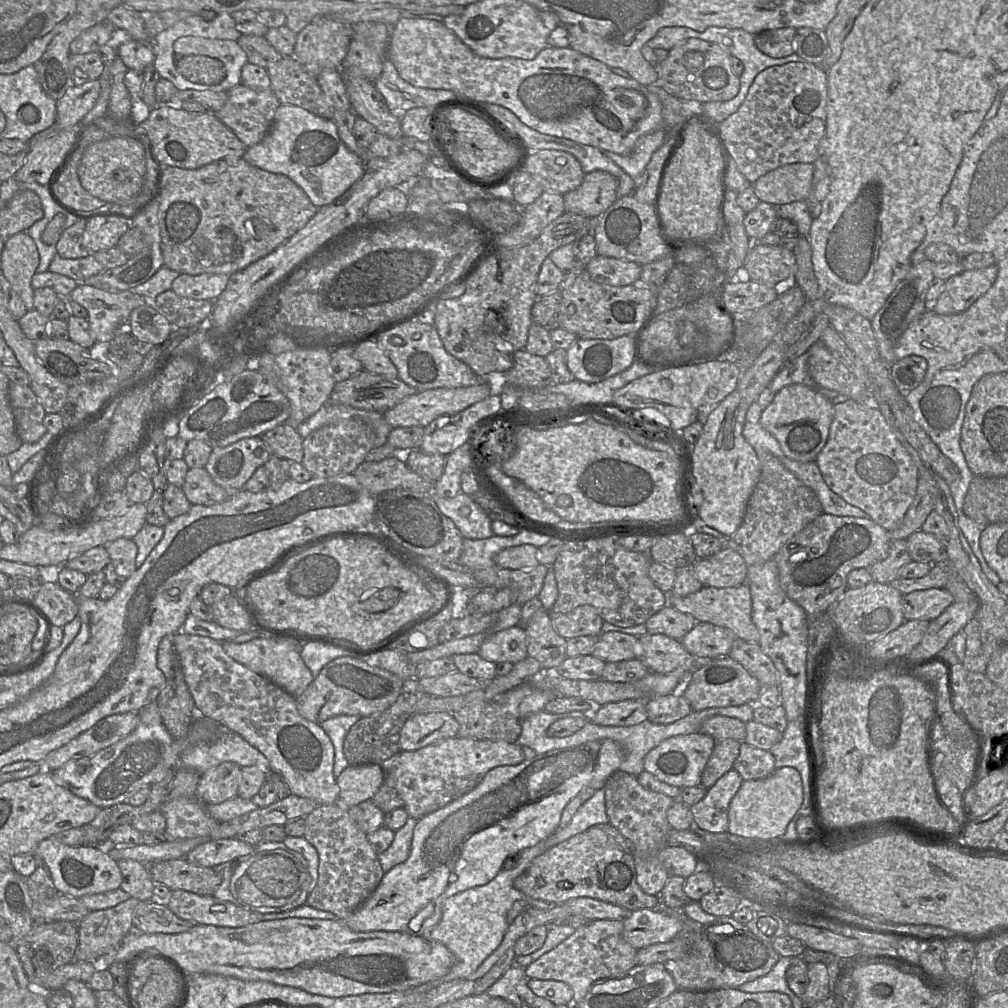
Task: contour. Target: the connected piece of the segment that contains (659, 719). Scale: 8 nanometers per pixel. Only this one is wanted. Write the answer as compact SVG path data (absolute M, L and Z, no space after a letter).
M673 692L646 701L648 719L655 724L670 724L686 717L693 709L683 694Z

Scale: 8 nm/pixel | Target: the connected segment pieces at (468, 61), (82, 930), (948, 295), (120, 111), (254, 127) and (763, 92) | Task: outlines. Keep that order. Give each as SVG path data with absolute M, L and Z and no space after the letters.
M400 18L398 22L391 27L386 59L388 59L395 66L399 76L403 80L415 87L449 90L455 93L457 97L473 99L484 104L495 104L502 106L514 113L514 115L516 115L522 123L542 134L569 139L579 144L596 147L601 151L610 151L620 155L628 155L633 151L637 141L642 136L663 128L662 104L659 97L655 93L649 91L646 86L641 85L630 77L621 77L614 74L612 69L602 62L583 55L569 47L554 48L547 46L532 60L518 58L483 58L475 54L469 47L467 47L455 35L455 33L448 29L442 22L426 18Z
M130 897L118 905L97 911L91 911L78 923L78 945L74 961L98 962L102 956L117 948L118 943L133 929L133 911L140 900Z
M995 264L980 270L963 271L945 281L944 291L929 308L939 315L960 314L992 287L997 275Z
M119 56L111 64L105 65L98 79L101 85L99 98L81 125L106 112L114 115L127 115L131 112L132 97L124 82L128 70Z
M240 83L227 91L225 105L212 111L249 148L261 142L269 132L277 108L281 105L278 97L270 90L255 90Z
M789 62L771 66L757 74L748 94L736 112L715 126L717 135L741 174L751 183L787 164L814 163L825 134L828 73L826 68L808 62Z

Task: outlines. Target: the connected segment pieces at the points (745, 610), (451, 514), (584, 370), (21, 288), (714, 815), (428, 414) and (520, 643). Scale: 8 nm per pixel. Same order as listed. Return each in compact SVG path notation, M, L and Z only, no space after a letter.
M747 583L737 587L703 587L699 591L684 597L668 595L668 605L693 616L697 622L708 622L732 630L738 638L752 643L759 643L760 634L752 620L751 592Z
M462 491L453 498L434 494L440 511L450 518L464 539L486 539L494 535L492 520L469 495Z
M632 335L615 339L578 338L566 350L566 355L568 369L575 379L597 383L632 365Z
M26 232L5 239L1 254L1 271L13 290L23 300L27 310L35 309L31 280L38 265L37 246Z
M734 768L719 778L701 801L690 806L695 825L712 833L727 832L729 805L743 781Z
M486 381L478 384L457 388L436 388L418 391L416 394L405 398L394 407L383 412L385 421L392 427L421 426L426 427L442 415L454 415L469 406L480 402L490 396L490 389Z
M517 625L495 634L488 634L478 654L494 663L512 662L515 664L525 659L528 657L525 629Z

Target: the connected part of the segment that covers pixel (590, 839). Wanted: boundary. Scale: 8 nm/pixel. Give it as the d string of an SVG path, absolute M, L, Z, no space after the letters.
M610 823L596 824L537 856L513 882L532 899L564 904L576 897L591 897L629 911L661 906L660 896L644 892L637 883L631 844Z

